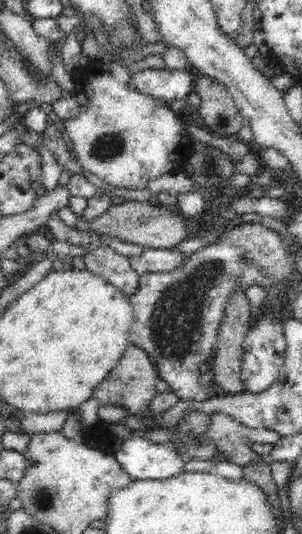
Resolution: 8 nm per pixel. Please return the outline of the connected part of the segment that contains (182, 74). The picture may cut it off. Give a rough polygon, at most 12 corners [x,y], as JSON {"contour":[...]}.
{"contour":[[146,68],[129,88],[163,100],[194,92],[190,69]]}

